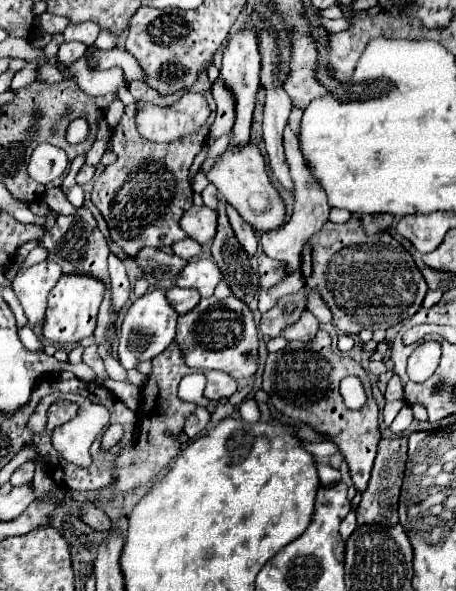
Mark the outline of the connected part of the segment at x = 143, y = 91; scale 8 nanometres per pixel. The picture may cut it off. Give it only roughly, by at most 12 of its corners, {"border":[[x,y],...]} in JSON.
{"border":[[140,81],[130,83],[136,101],[172,105],[184,95],[160,95]]}

